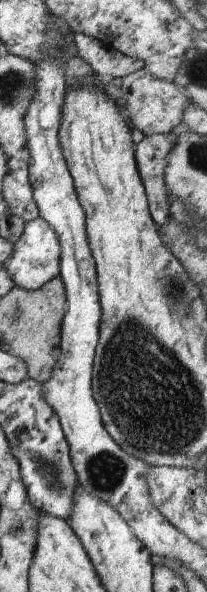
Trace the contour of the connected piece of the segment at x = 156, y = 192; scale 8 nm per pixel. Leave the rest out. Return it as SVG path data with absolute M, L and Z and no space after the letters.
M174 131L168 134L145 135L134 148L134 158L146 191L149 213L159 232L163 232L170 219L164 172L169 154L175 146L175 136L177 133Z

